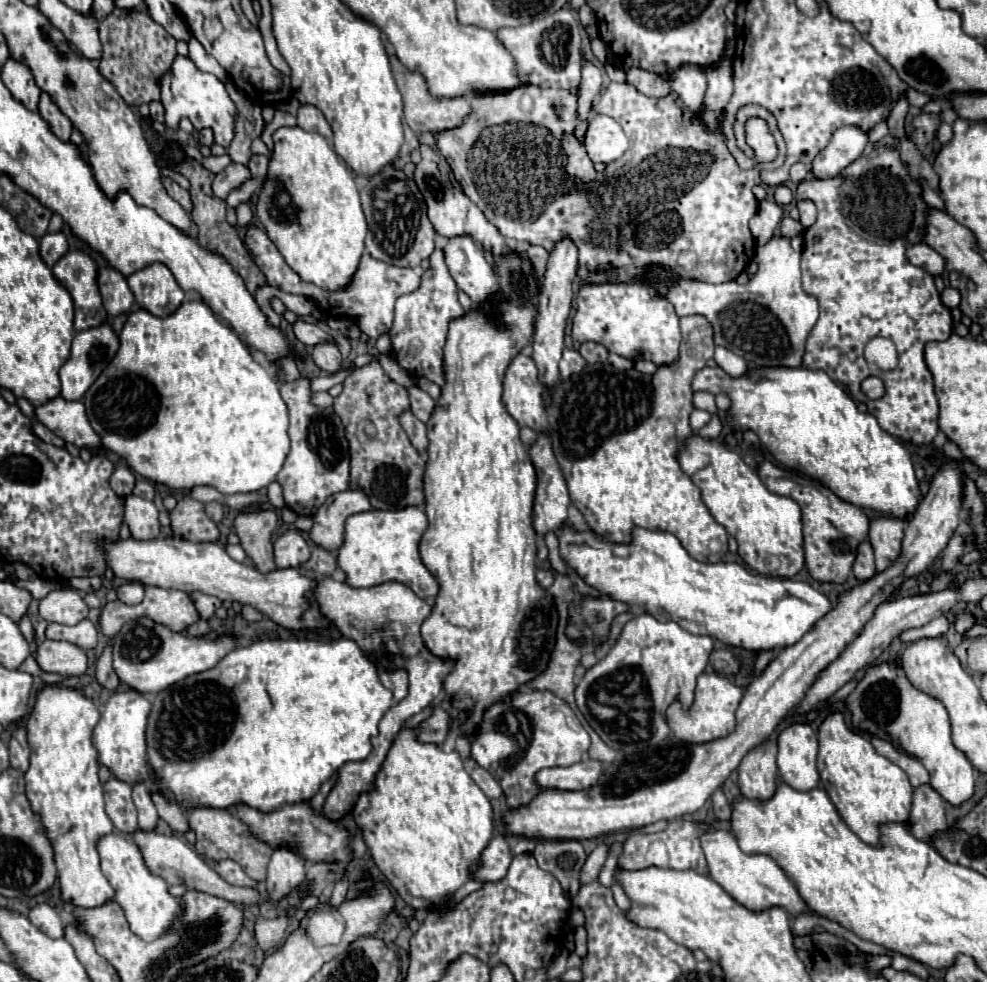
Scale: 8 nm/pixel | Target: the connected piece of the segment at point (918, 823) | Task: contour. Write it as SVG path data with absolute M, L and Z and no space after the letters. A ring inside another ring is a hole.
M930 784L914 788L908 826L910 832L924 842L930 842L936 832L944 832L948 828L944 818L944 800Z

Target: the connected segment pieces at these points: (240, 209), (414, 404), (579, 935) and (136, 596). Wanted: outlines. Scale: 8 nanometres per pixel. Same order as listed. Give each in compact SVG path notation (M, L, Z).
M242 202L236 206L236 216L238 216L238 226L246 226L252 220L252 208L250 204Z
M410 386L410 388L408 388L408 396L410 396L410 410L412 410L412 414L414 414L418 420L428 422L428 418L430 418L432 412L434 412L436 402L434 402L424 390L420 390L418 386Z
M583 926L574 929L575 953L583 958L587 953L587 932Z
M128 582L118 588L118 600L124 604L138 604L144 598L144 586L140 582Z

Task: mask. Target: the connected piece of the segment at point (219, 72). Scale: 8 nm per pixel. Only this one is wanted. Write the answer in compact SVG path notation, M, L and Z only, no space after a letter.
M192 36L190 40L188 40L188 50L190 50L190 58L196 62L196 66L202 70L202 72L210 72L210 74L214 74L216 78L220 78L222 82L226 80L226 70L222 70L222 66L204 50L204 46Z

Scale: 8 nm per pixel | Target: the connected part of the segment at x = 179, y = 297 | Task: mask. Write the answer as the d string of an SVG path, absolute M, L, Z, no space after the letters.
M152 264L128 276L128 286L136 304L154 316L170 316L184 300L182 288L164 264Z

